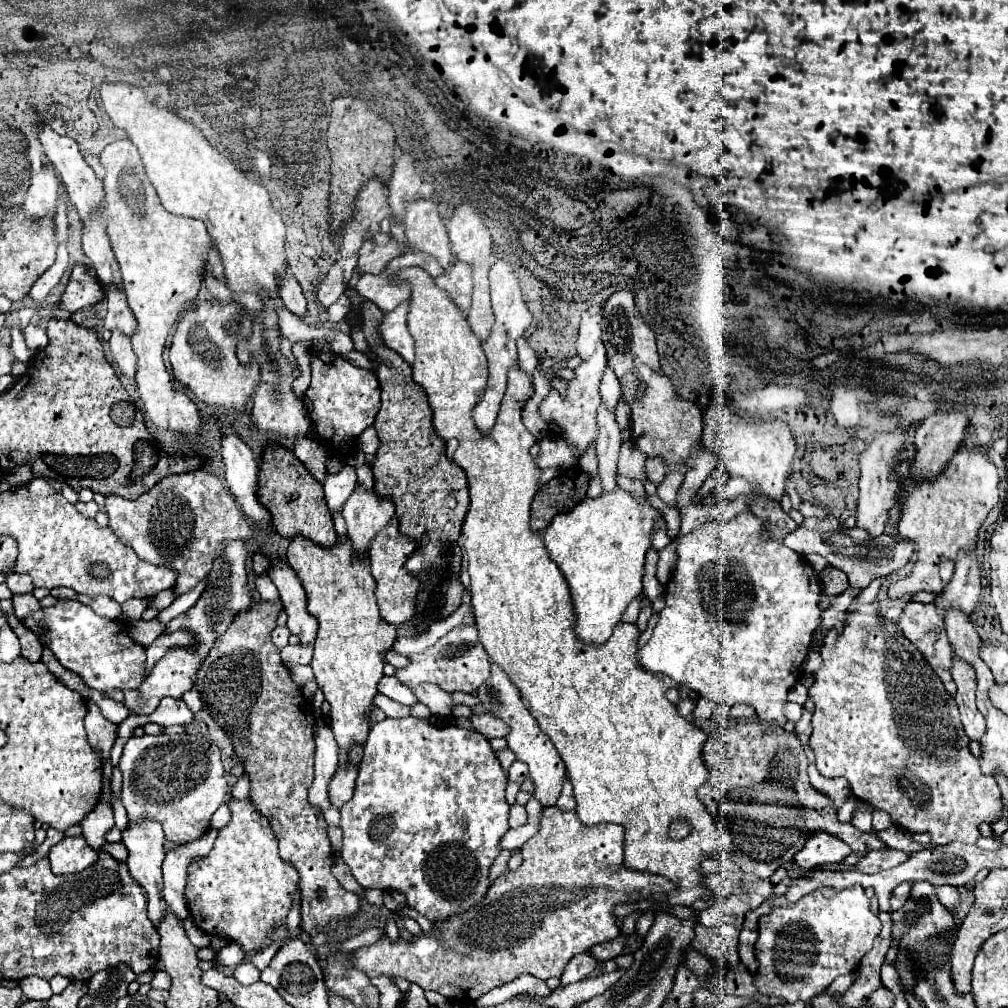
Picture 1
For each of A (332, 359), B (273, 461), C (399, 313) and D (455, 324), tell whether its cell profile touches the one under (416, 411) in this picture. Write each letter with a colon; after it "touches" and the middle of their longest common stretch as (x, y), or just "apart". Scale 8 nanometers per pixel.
A: touches (379, 396)
B: apart
C: touches (389, 347)
D: touches (428, 403)

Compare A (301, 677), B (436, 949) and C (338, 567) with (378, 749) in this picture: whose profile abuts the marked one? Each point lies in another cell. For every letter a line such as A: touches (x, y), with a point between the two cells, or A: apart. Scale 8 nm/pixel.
A: apart
B: touches (466, 910)
C: touches (367, 735)

